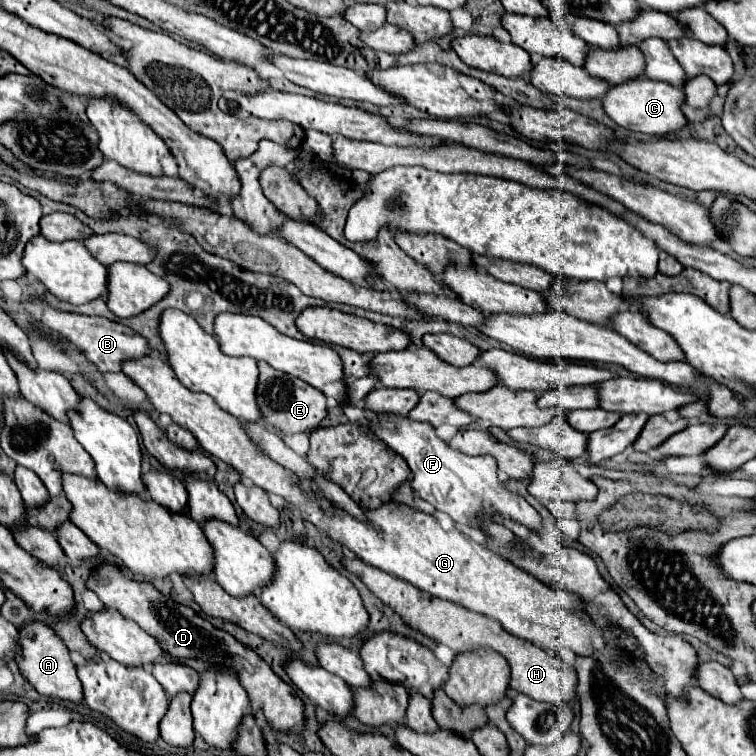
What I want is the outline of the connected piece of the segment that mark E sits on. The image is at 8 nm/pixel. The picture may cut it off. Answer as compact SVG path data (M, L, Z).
M258 362L258 388L256 388L256 398L258 406L262 412L262 418L282 430L284 434L298 434L298 432L310 432L314 430L320 420L326 416L326 396L312 388L310 384L296 380L290 374L276 372L270 368L266 362Z

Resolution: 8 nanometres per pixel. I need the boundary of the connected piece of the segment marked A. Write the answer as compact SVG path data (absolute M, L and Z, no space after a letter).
M32 622L20 628L20 640L22 640L22 664L18 664L18 668L22 676L28 682L32 682L40 694L50 696L50 698L68 700L68 702L84 700L84 688L80 684L80 678L76 676L76 666L70 658L70 652L46 624Z

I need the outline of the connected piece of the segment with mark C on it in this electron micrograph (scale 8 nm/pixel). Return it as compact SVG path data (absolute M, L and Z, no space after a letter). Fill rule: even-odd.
M636 78L628 80L624 84L612 86L606 96L602 98L606 114L622 128L634 130L634 132L644 132L644 134L656 134L656 136L666 136L672 132L682 130L688 120L682 112L684 106L684 90L674 88L666 82L654 82L650 78Z

